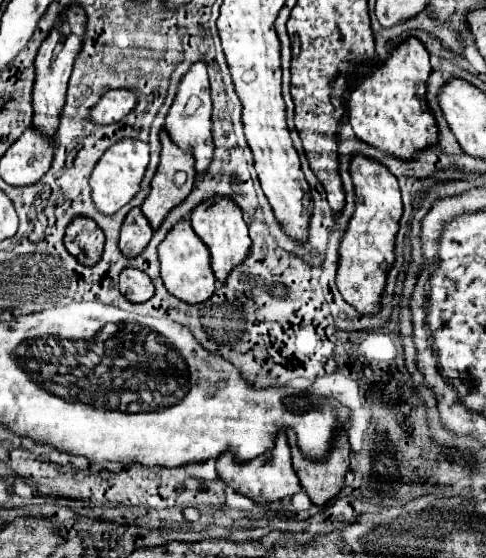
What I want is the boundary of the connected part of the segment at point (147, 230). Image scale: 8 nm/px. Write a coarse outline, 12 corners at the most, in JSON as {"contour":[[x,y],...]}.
{"contour":[[131,208],[121,226],[119,248],[137,256],[151,240],[141,208]]}

